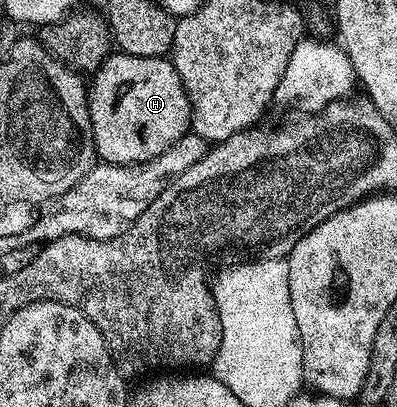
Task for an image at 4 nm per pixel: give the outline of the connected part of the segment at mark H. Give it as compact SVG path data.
M119 50L105 55L87 85L88 114L92 141L96 147L96 155L106 164L141 164L147 160L158 158L162 150L170 150L178 138L190 131L192 111L186 90L182 86L182 78L178 78L178 70L171 59L162 56L142 58L134 54L126 54Z

